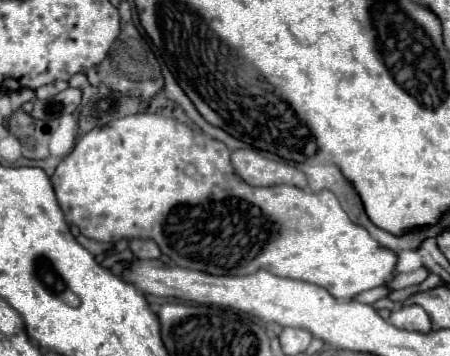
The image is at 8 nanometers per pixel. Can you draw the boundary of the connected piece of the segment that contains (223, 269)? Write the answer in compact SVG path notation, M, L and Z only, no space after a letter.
M133 114L133 116L113 120L103 128L93 128L91 132L87 132L81 138L81 142L75 144L73 152L59 162L59 166L55 168L55 174L51 176L51 182L53 182L53 188L55 188L57 202L59 202L61 210L65 212L67 222L73 222L81 230L83 236L99 240L99 242L117 242L121 238L127 238L127 240L131 240L131 238L151 238L159 244L159 248L165 256L169 256L177 266L183 266L183 268L203 270L203 272L209 272L209 274L231 274L231 276L253 274L255 270L263 268L263 270L267 270L275 276L295 278L295 280L303 280L303 282L323 286L331 294L335 294L335 298L339 298L339 300L351 300L359 292L365 292L365 290L371 290L371 288L377 288L377 286L385 286L387 282L393 280L397 254L393 250L387 250L387 248L379 246L363 226L351 222L347 212L341 208L341 204L339 204L339 200L335 198L333 192L329 192L329 190L305 192L297 186L287 186L287 184L269 186L269 188L253 188L235 174L229 156L231 156L231 152L223 142L219 142L219 140L215 140L215 138L203 134L203 132L195 132L195 130L187 128L185 124L173 120L173 118L163 118L163 116L157 116L157 114Z

